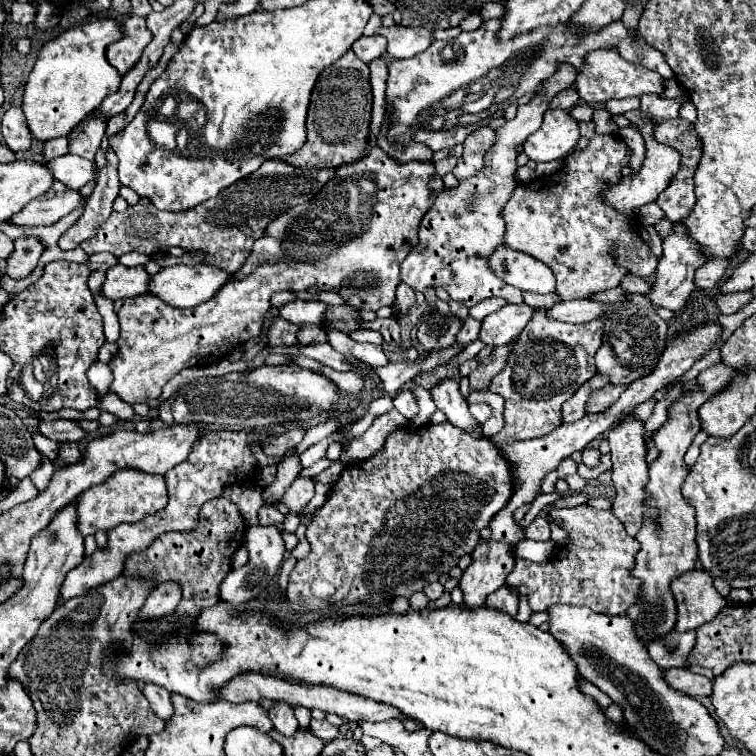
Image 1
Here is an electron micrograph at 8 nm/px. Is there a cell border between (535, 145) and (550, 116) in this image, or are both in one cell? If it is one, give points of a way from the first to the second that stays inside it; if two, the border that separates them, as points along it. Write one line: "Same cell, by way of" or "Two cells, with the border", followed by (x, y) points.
Same cell, by way of (547, 142)

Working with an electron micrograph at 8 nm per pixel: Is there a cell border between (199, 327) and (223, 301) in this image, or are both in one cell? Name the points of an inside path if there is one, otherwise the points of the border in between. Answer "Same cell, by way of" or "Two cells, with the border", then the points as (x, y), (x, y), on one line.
Same cell, by way of (216, 314)

